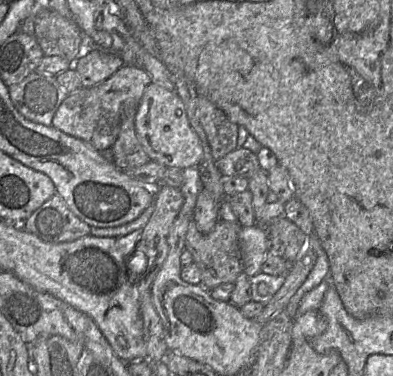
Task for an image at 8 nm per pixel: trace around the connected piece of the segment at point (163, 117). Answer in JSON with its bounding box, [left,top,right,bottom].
[135,81,203,168]

